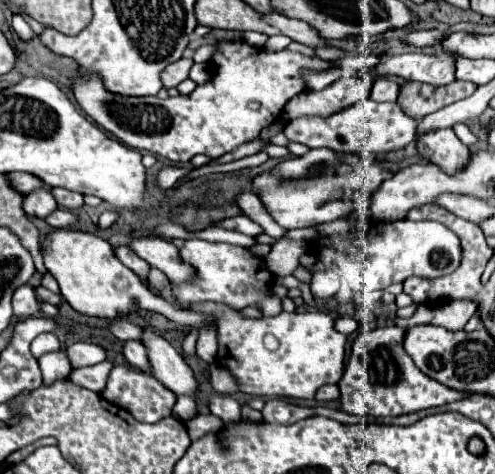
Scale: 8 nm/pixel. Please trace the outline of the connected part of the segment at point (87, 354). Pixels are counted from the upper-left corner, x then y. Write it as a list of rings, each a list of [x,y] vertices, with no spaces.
[[[76,342],[76,344],[68,346],[66,356],[68,356],[72,368],[82,368],[82,366],[94,366],[94,364],[102,362],[106,358],[106,352],[98,344]]]

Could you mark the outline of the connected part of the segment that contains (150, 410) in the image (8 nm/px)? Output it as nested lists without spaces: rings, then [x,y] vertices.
[[[114,366],[112,368],[108,384],[106,384],[102,396],[108,402],[112,402],[112,404],[116,404],[116,406],[120,406],[124,410],[128,410],[136,420],[150,422],[150,424],[154,424],[154,422],[170,416],[172,414],[172,406],[176,402],[176,396],[172,392],[168,392],[154,376],[144,374],[140,370],[134,370],[130,366]]]

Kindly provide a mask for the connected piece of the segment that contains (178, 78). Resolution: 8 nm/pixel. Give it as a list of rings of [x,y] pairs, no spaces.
[[[180,58],[180,60],[176,60],[174,64],[168,64],[166,70],[164,70],[162,76],[160,76],[160,78],[162,78],[162,84],[164,84],[166,88],[178,86],[182,80],[188,78],[188,72],[190,72],[192,64],[194,64],[194,60],[190,60],[190,58]]]

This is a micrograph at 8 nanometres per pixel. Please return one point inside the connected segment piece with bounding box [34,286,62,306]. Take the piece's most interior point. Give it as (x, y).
(43, 293)

